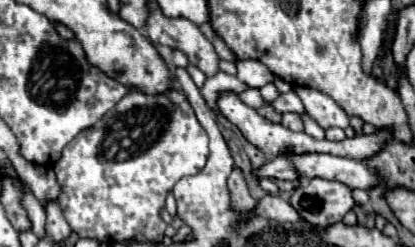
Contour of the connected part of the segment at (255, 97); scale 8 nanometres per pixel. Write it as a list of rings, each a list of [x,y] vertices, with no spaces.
[[[251,89],[251,91],[243,91],[241,95],[241,101],[243,103],[247,103],[249,107],[253,107],[253,109],[259,109],[265,101],[263,101],[263,97],[261,97],[261,93],[259,93],[259,89]]]

